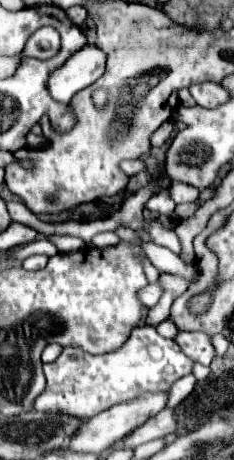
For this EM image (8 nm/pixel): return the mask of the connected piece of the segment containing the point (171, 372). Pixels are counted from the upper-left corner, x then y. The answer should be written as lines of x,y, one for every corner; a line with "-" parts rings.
136,327
130,339
116,351
90,355
76,347
66,347
54,363
44,365
46,391
34,401
36,411
62,411
74,417
94,417
108,407
128,401
144,391
168,391
174,381
192,373
194,361
182,355
174,339
158,335
156,327

